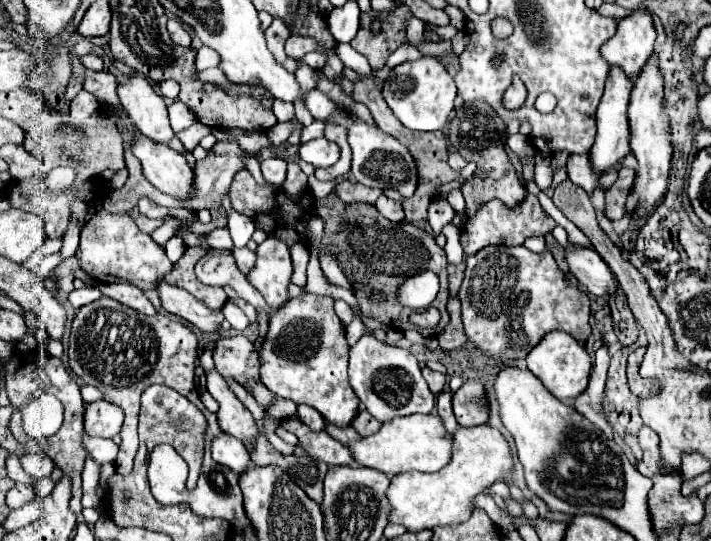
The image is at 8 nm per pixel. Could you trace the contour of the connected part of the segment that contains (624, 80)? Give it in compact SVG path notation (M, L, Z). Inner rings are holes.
M611 68L609 78L605 84L605 94L599 102L597 108L597 136L593 142L593 148L589 150L589 160L591 168L597 174L603 174L605 170L611 170L621 158L625 158L631 148L629 148L629 124L627 124L627 104L629 104L629 94L631 94L633 84L629 78L621 72L621 68Z

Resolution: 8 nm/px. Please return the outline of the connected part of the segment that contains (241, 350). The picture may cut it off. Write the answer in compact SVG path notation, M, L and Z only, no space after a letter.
M243 334L217 340L213 360L221 376L231 376L239 384L245 384L249 378L259 378L259 356L255 344Z

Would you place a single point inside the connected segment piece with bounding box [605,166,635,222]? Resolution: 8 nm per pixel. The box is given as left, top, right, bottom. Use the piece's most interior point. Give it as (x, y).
(616, 197)

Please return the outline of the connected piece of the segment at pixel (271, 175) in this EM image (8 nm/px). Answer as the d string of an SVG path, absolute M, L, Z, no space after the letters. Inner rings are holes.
M269 158L261 162L261 172L269 184L281 186L287 176L287 162L283 158Z

